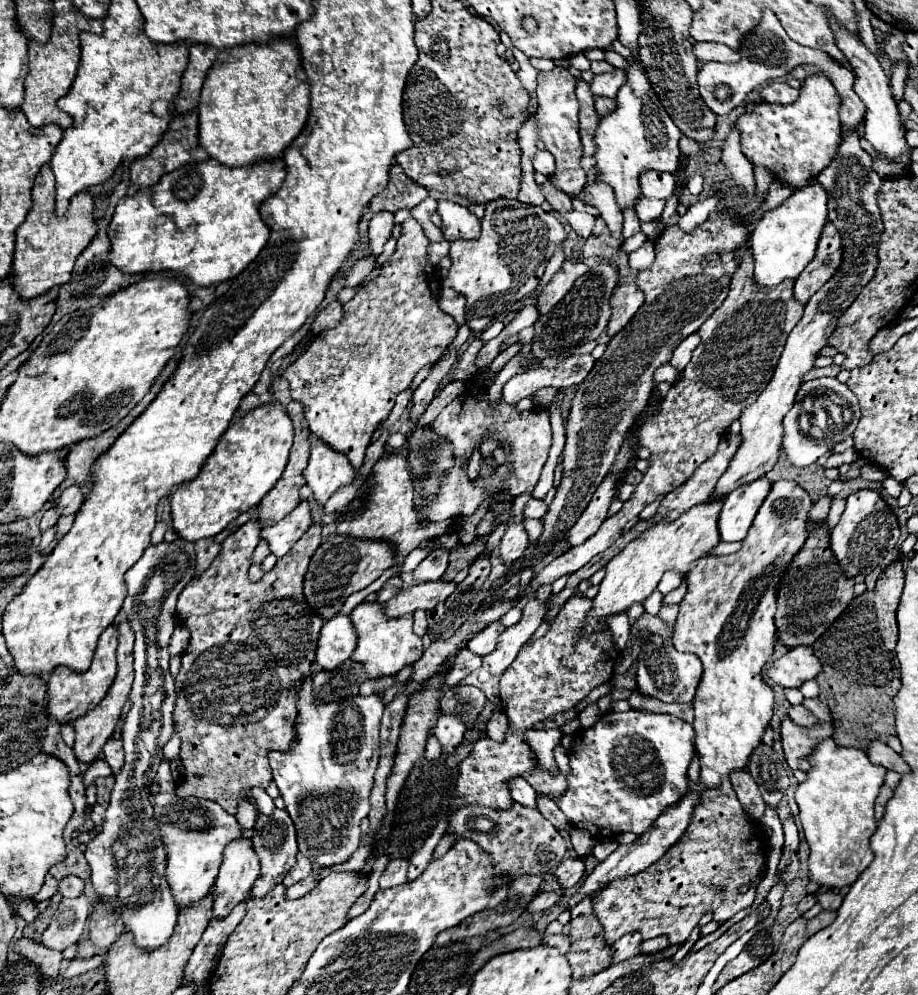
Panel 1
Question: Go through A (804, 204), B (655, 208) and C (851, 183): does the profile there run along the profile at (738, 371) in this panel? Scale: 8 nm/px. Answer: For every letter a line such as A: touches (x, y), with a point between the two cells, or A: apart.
A: touches (755, 277)
B: apart
C: touches (776, 364)

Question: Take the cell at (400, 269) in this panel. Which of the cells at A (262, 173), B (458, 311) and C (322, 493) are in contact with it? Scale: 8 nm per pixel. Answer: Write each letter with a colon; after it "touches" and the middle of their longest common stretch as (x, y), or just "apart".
A: apart
B: touches (443, 310)
C: touches (337, 450)

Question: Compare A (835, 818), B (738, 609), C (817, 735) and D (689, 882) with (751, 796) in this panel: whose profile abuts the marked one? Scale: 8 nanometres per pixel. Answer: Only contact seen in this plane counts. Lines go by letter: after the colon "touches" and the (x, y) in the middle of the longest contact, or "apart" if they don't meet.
A: apart
B: touches (737, 769)
C: apart
D: touches (741, 802)

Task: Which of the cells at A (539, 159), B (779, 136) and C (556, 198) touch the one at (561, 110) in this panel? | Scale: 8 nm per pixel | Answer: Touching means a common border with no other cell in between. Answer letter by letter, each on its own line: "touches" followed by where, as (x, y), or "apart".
A: touches (554, 162)
B: apart
C: touches (559, 188)

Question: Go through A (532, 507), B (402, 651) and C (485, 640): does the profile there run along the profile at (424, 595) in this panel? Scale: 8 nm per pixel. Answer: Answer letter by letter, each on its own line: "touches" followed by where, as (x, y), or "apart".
A: apart
B: touches (394, 617)
C: apart

